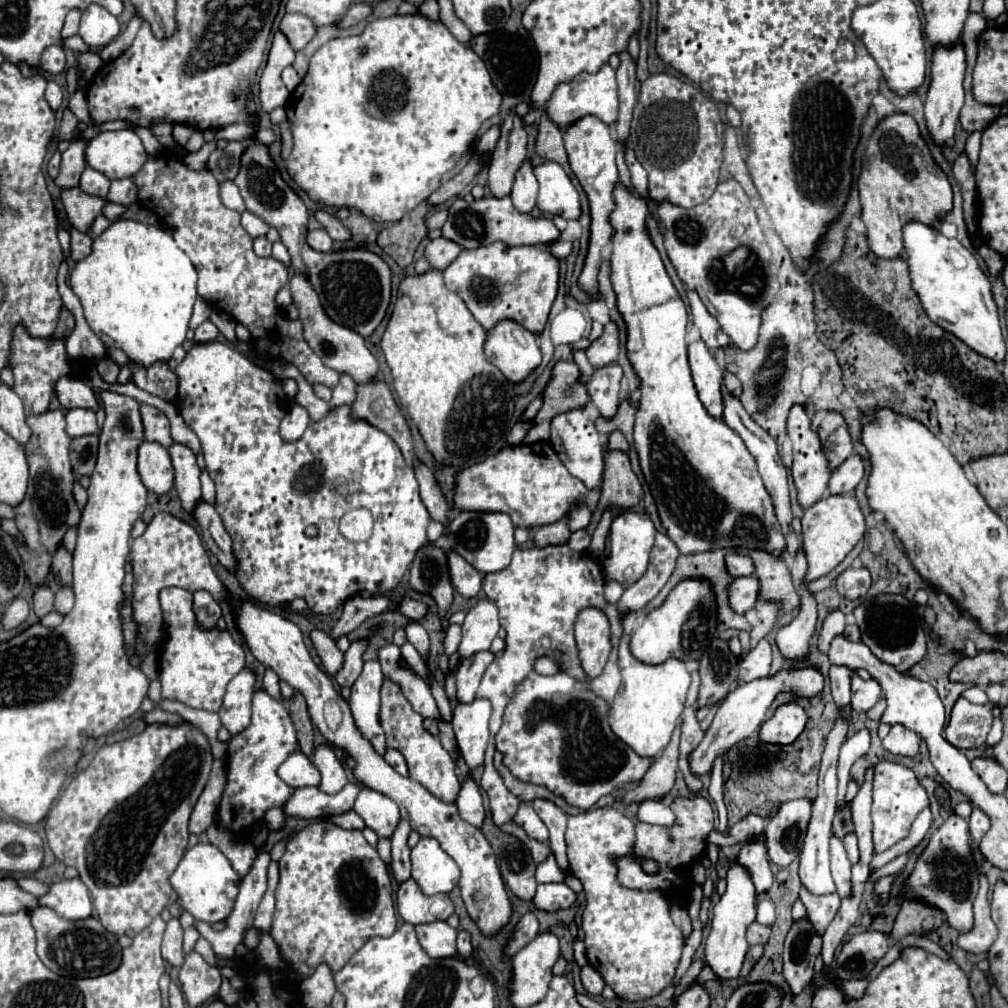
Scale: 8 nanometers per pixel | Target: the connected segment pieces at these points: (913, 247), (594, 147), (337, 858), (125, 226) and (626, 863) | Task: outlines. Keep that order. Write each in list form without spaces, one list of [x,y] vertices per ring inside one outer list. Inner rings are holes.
[[[910,221],[902,227],[902,239],[912,289],[916,291],[926,315],[944,331],[954,333],[980,355],[1002,363],[1006,345],[998,321],[998,311],[992,299],[988,275],[980,271],[976,257],[958,239],[948,239],[932,225],[924,225],[918,221]]]
[[[582,117],[578,123],[574,123],[574,127],[568,127],[564,131],[564,143],[566,143],[566,151],[570,157],[570,167],[574,171],[574,175],[578,177],[582,189],[588,195],[590,201],[590,243],[588,243],[588,255],[584,259],[584,269],[578,277],[578,287],[582,291],[586,291],[592,299],[600,297],[598,291],[598,269],[600,269],[600,251],[604,245],[608,245],[612,241],[614,229],[610,225],[610,213],[614,211],[616,203],[614,203],[614,189],[618,185],[618,169],[616,169],[616,143],[610,135],[610,127],[604,125],[600,119],[594,117]]]
[[[332,821],[310,823],[288,841],[286,853],[278,865],[280,883],[276,889],[276,911],[270,935],[280,949],[280,957],[302,977],[310,977],[322,963],[336,973],[368,939],[394,933],[396,911],[392,901],[390,873],[378,851],[364,839],[360,831],[342,829]]]
[[[128,219],[114,221],[94,241],[92,253],[78,261],[70,273],[70,287],[78,295],[92,331],[104,341],[106,347],[122,349],[130,361],[136,363],[136,367],[150,367],[158,361],[168,361],[174,349],[186,341],[192,305],[198,297],[196,281],[196,267],[168,231]]]
[[[696,795],[696,797],[676,797],[670,803],[670,809],[676,815],[674,825],[662,827],[662,825],[648,825],[648,823],[636,823],[636,841],[632,845],[630,855],[616,857],[616,879],[626,889],[638,889],[638,891],[660,891],[664,897],[686,897],[690,893],[690,877],[684,869],[690,867],[690,863],[696,863],[704,851],[706,851],[706,839],[708,833],[714,829],[714,809],[710,799]],[[642,859],[654,859],[658,863],[658,873],[650,875],[642,869]]]

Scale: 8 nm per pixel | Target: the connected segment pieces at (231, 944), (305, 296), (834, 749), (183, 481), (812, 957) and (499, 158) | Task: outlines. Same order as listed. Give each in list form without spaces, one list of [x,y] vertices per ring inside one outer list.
[[[266,851],[258,853],[256,861],[254,861],[254,865],[252,865],[252,869],[250,869],[250,873],[242,877],[240,893],[238,893],[238,897],[236,897],[236,905],[234,905],[234,909],[232,909],[232,913],[230,913],[230,917],[228,917],[224,929],[216,931],[216,929],[212,929],[208,923],[202,923],[202,921],[196,923],[196,929],[200,931],[200,935],[212,945],[216,959],[232,959],[232,957],[236,955],[236,947],[244,941],[246,931],[252,927],[256,909],[258,909],[258,903],[260,903],[260,899],[262,899],[262,895],[264,895],[264,891],[266,891],[266,871],[268,871],[268,865],[270,865],[270,855],[268,855]]]
[[[296,273],[290,279],[290,293],[292,293],[294,305],[300,311],[300,323],[304,327],[304,339],[312,347],[312,351],[322,359],[322,363],[334,371],[348,373],[358,385],[376,381],[380,367],[378,367],[376,357],[364,345],[364,339],[356,331],[350,331],[348,327],[342,327],[342,325],[334,323],[332,319],[328,319],[328,315],[322,311],[322,305],[318,303],[318,295],[314,295],[314,289],[310,287],[310,283],[306,283],[304,275]]]
[[[838,719],[826,739],[826,749],[822,755],[822,767],[820,767],[820,777],[818,777],[818,795],[814,799],[814,815],[810,819],[810,827],[808,827],[804,847],[800,853],[800,869],[798,869],[800,881],[802,881],[802,887],[806,887],[814,895],[828,895],[828,893],[836,891],[832,873],[830,873],[828,839],[832,833],[832,819],[836,813],[836,761],[838,761],[838,751],[842,747],[842,743],[846,741],[846,733],[848,733],[846,719]]]
[[[174,443],[168,451],[170,451],[170,457],[172,457],[174,471],[176,471],[174,487],[178,491],[180,501],[182,501],[182,509],[188,511],[188,513],[194,513],[196,505],[202,499],[200,469],[196,465],[196,455],[180,443]]]
[[[808,919],[792,925],[784,943],[784,979],[790,985],[792,995],[798,995],[810,985],[820,949],[822,937],[814,931]]]
[[[516,113],[502,123],[502,135],[494,149],[488,167],[488,187],[494,197],[508,197],[514,185],[514,175],[526,161],[526,131]]]

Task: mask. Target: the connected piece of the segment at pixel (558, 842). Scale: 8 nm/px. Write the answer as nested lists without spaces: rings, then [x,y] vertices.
[[[534,799],[532,803],[534,803],[534,811],[538,811],[540,819],[546,823],[546,827],[550,831],[550,849],[556,857],[558,867],[568,873],[569,861],[566,857],[566,841],[564,841],[568,815],[548,799]]]

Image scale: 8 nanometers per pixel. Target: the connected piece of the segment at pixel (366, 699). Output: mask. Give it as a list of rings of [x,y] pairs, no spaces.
[[[376,661],[376,675],[360,675],[350,689],[350,699],[348,699],[358,729],[362,731],[362,735],[366,735],[366,739],[370,739],[370,743],[378,753],[386,751],[386,739],[378,719],[382,683],[384,683],[384,673],[380,669],[380,663]]]

